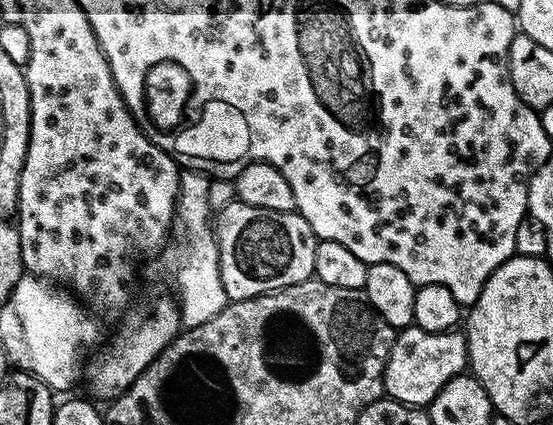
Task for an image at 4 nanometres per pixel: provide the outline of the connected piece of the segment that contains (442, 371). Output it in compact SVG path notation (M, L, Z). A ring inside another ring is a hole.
M415 326L401 328L384 364L384 390L389 400L427 406L446 382L461 375L468 367L468 337L463 331L427 332Z

